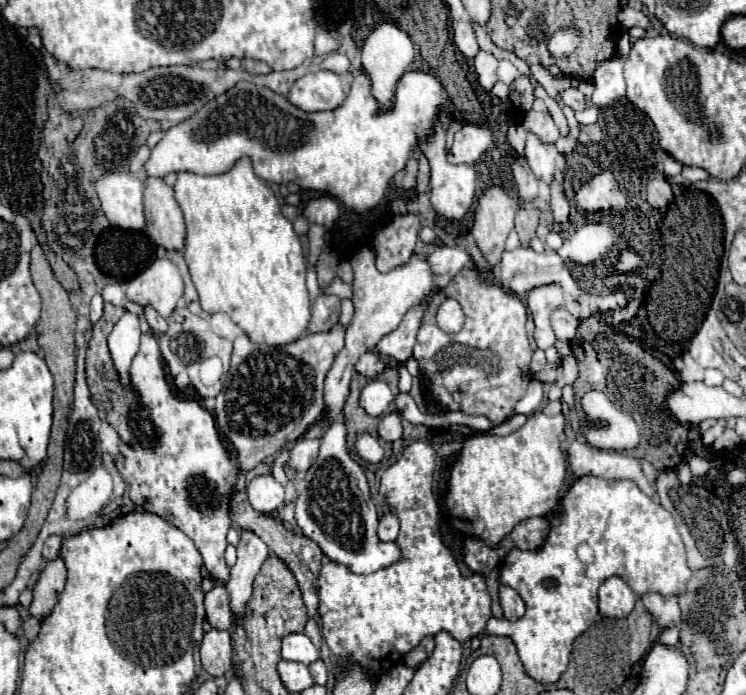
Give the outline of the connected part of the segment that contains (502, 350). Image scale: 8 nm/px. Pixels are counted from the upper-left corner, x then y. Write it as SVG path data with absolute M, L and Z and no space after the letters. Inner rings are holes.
M463 269L461 273L457 273L457 277L453 277L453 283L449 283L431 301L429 309L425 311L425 317L423 317L419 333L417 333L413 359L423 367L425 377L433 385L433 395L437 397L437 401L443 407L447 407L449 411L461 409L461 411L471 413L471 415L485 415L493 423L499 425L513 415L513 407L525 395L527 383L531 379L527 371L529 371L529 363L533 357L533 349L531 349L529 339L527 339L525 323L527 323L527 309L525 309L525 303L521 297L517 297L515 293L509 293L503 287L489 285L471 269ZM445 299L455 299L463 307L463 313L465 313L465 325L455 335L441 331L437 321L435 321L437 307Z

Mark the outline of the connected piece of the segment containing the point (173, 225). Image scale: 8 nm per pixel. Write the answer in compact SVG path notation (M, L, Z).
M161 177L145 179L145 219L147 235L153 243L167 251L183 249L185 245L185 223L183 213L173 197L173 187L169 187Z

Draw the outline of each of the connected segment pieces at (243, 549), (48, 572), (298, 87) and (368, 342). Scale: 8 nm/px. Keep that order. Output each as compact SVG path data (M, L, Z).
M243 529L237 545L237 563L231 567L231 579L225 585L231 595L231 609L235 619L245 613L247 601L253 591L251 587L253 579L267 557L269 557L267 543L253 531Z
M61 559L51 561L37 579L37 585L33 589L33 601L29 605L29 613L37 619L47 617L53 605L57 603L57 597L63 591L63 585L65 585L65 565Z
M315 71L297 79L289 91L289 101L303 111L331 111L345 99L339 75Z
M363 247L357 255L351 257L351 267L355 273L355 281L351 285L355 315L353 315L351 325L347 327L345 347L335 357L335 363L325 379L325 413L331 419L335 419L339 415L339 411L349 395L349 383L351 383L353 365L357 363L357 359L365 351L375 349L375 345L381 341L381 337L385 337L385 335L393 333L393 329L397 329L397 325L403 321L403 317L409 309L425 305L429 301L431 293L437 289L435 273L431 271L427 255L423 255L423 253L413 253L405 265L397 265L389 273L381 273L375 267L373 251L369 247Z

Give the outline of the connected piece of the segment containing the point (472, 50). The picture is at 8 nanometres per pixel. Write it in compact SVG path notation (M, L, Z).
M458 22L453 29L453 41L457 45L457 49L467 57L467 59L473 59L475 53L479 51L479 45L477 45L477 39L475 39L475 33L471 29L469 22Z

